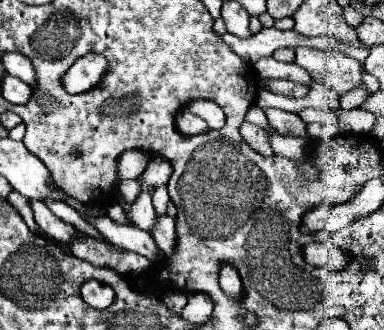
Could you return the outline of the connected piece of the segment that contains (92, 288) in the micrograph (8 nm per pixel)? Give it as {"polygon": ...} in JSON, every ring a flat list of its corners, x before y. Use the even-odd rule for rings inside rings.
{"polygon":[[95,279,87,281,83,287,81,287,81,295,83,295,83,301,91,307,97,307,97,309,107,309,113,299,115,299,115,291,105,285,105,283,99,283]]}

